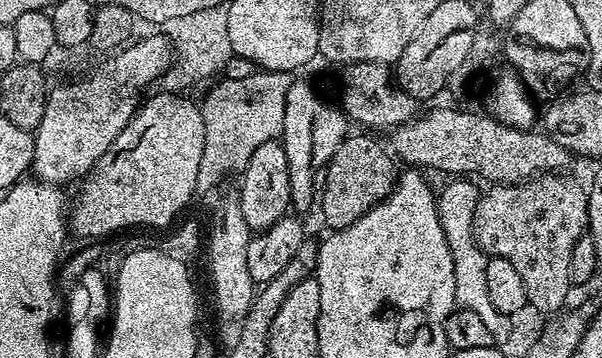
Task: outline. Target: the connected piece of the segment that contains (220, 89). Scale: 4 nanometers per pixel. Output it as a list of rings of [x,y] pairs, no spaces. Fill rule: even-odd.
[[[260,70],[244,79],[222,78],[208,93],[200,104],[206,145],[197,171],[198,194],[211,192],[221,175],[241,175],[257,147],[282,136],[285,99],[294,80],[290,73]]]

